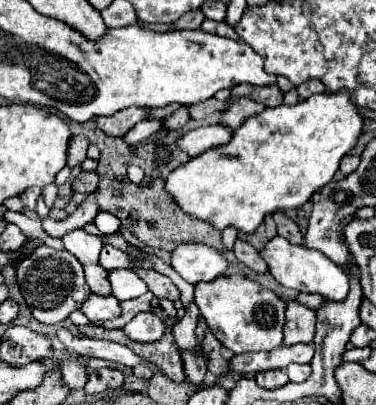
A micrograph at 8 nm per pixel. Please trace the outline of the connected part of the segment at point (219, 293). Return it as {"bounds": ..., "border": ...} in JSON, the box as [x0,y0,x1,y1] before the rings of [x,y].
{"bounds":[195,274,285,354],"border":[[[241,274],[221,276],[213,282],[195,284],[195,304],[215,338],[235,354],[273,350],[283,342],[285,302],[259,282]]]}

